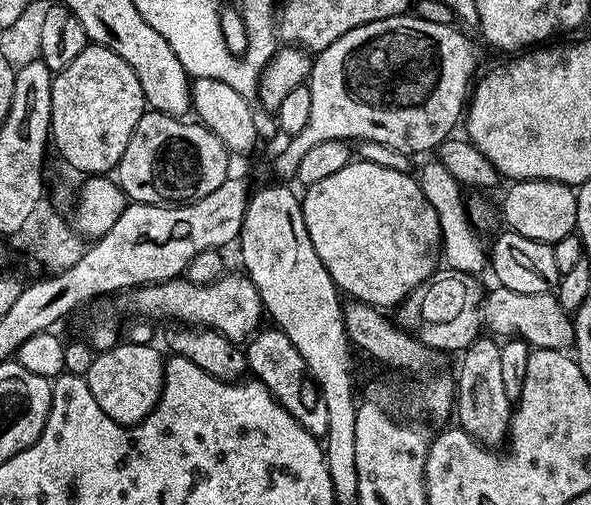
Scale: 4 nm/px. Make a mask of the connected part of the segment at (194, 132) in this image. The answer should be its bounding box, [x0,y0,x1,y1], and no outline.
[116,110,231,206]

